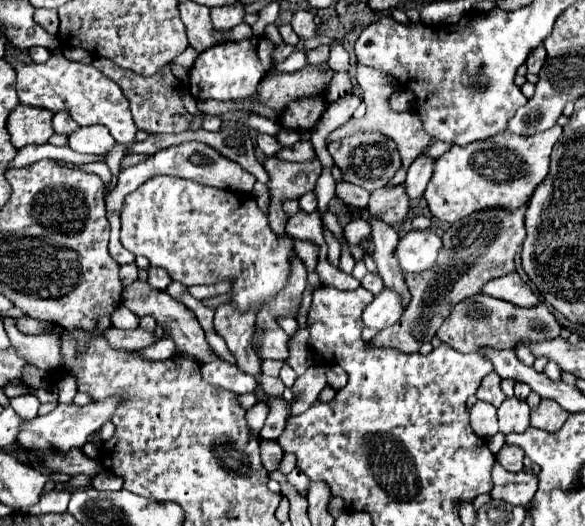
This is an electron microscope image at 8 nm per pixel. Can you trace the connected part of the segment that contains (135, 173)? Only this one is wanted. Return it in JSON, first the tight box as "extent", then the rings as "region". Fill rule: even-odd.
{"extent":[106,142,256,210],"region":[[[184,142],[184,144],[176,144],[176,146],[168,146],[160,152],[156,152],[154,156],[150,156],[148,160],[144,160],[142,164],[130,166],[126,170],[120,172],[118,184],[114,188],[114,192],[106,198],[106,208],[118,210],[122,208],[122,202],[126,198],[126,194],[134,192],[138,186],[142,186],[148,178],[158,176],[158,174],[172,174],[172,176],[182,176],[188,180],[194,180],[198,184],[206,184],[206,186],[214,186],[214,188],[222,188],[222,190],[230,190],[230,192],[242,192],[242,194],[250,194],[252,186],[256,182],[256,178],[252,174],[248,174],[244,168],[240,168],[240,164],[222,158],[214,148],[210,148],[208,144],[202,142]]]}

